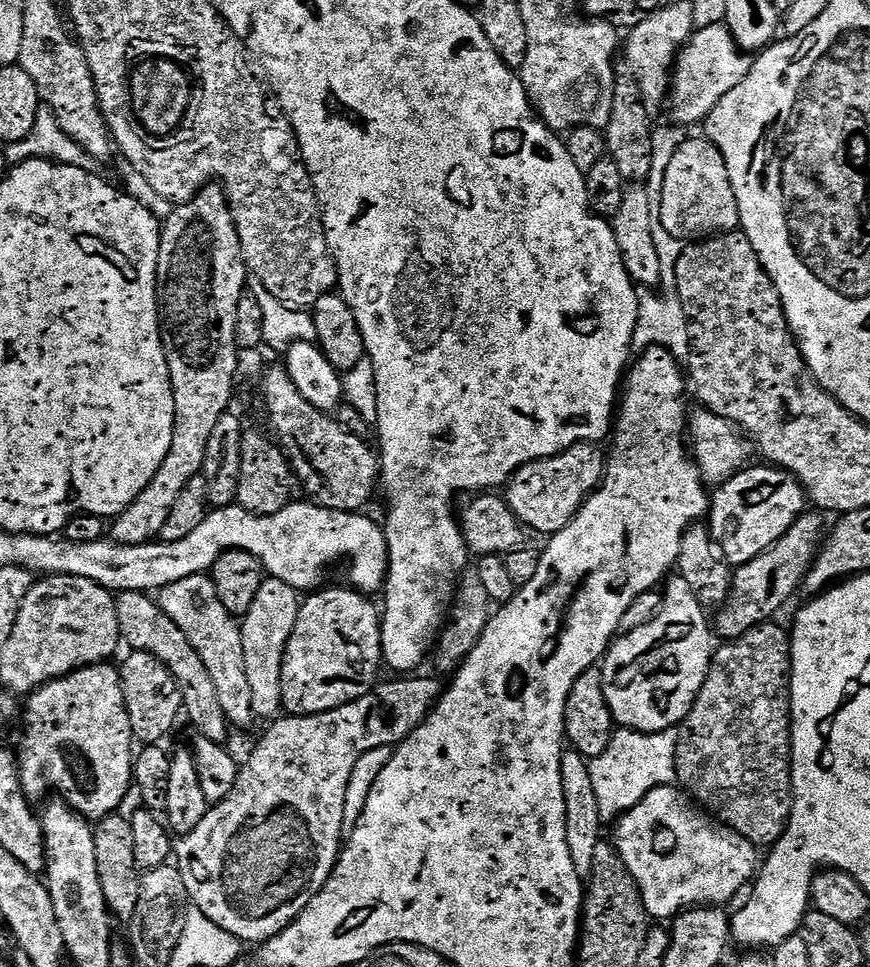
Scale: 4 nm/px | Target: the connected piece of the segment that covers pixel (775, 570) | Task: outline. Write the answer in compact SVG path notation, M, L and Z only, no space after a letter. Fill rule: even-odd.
M805 511L803 516L796 519L794 526L790 526L790 530L786 530L786 534L774 542L774 546L762 550L758 558L750 558L750 562L739 565L731 573L728 597L719 605L717 612L720 613L716 620L714 616L714 632L721 641L736 640L759 624L769 623L775 617L772 615L791 598L796 588L801 587L804 575L812 567L826 535L823 519L825 517L819 511Z

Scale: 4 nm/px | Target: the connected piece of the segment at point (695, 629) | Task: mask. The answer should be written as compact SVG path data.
M678 574L673 575L667 584L668 589L663 589L655 618L646 622L646 626L638 626L638 630L623 633L619 638L613 639L602 660L604 693L613 721L619 727L621 724L636 732L664 732L667 728L675 729L679 726L688 717L698 690L702 688L708 667L712 665L714 632L710 627L709 617L708 620L704 617L705 605L701 604L695 592Z

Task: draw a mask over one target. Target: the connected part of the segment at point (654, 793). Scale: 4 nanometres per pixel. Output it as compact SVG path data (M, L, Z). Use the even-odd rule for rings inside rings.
M676 786L650 790L615 821L612 829L612 844L620 855L619 863L634 878L640 900L649 917L656 922L671 921L681 912L697 906L727 905L727 900L734 899L753 883L758 872L757 845L713 818Z

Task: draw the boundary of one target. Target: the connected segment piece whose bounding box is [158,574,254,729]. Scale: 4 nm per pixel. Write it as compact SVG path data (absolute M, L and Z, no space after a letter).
M211 575L182 578L182 582L174 582L160 589L158 603L164 613L174 618L174 626L186 634L198 658L202 658L202 666L206 666L207 673L218 689L218 703L222 706L222 714L226 714L229 725L233 729L250 727L254 723L254 702L250 702L246 658L242 658L240 624L237 617L230 615L226 606L222 606L212 585Z

